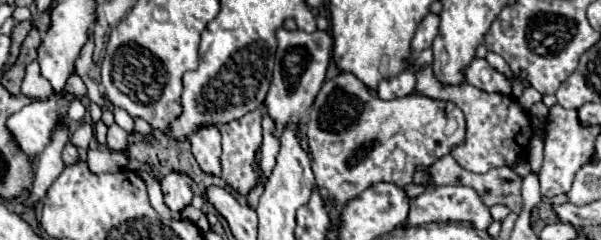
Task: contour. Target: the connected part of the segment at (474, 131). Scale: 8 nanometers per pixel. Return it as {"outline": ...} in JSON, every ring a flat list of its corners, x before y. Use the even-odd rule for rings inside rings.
{"outline":[[430,65,414,71,416,77,416,93,426,93,430,97,438,97,444,101,454,101,466,115,466,145,454,149,452,157,472,173,486,173,494,167,512,167,518,157,528,151,528,141,532,133,532,125,528,115,520,109,514,95,502,97,498,93,482,93,472,85,444,85,436,79]]}

